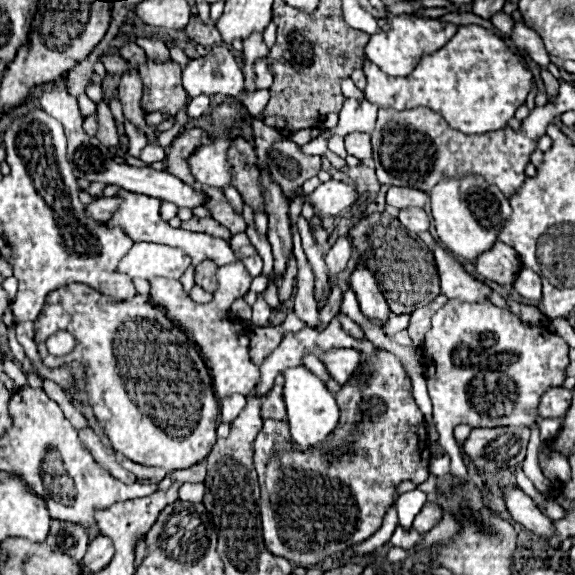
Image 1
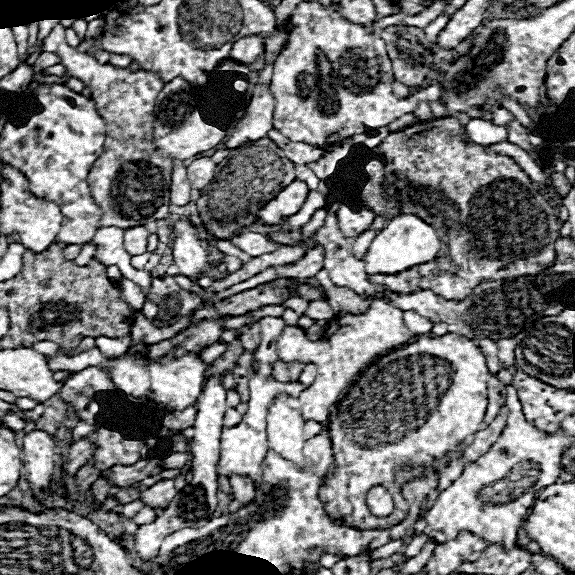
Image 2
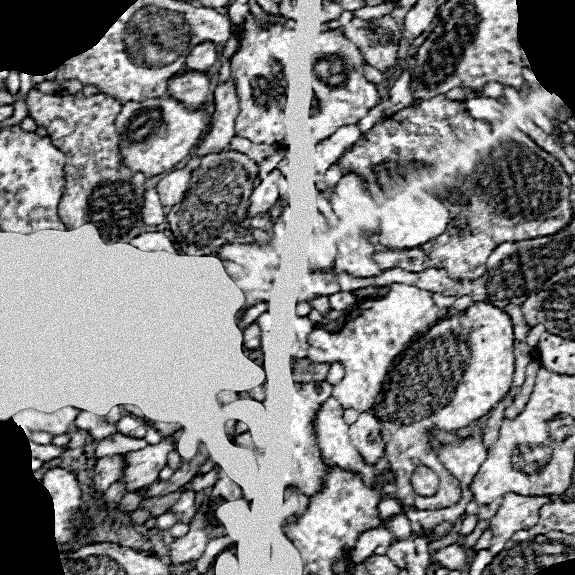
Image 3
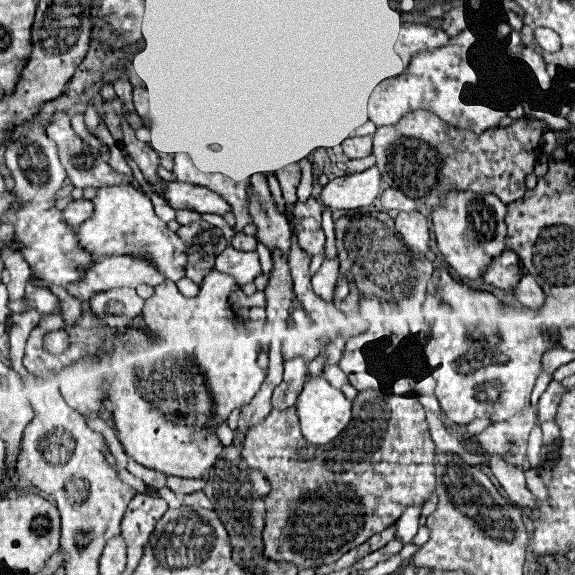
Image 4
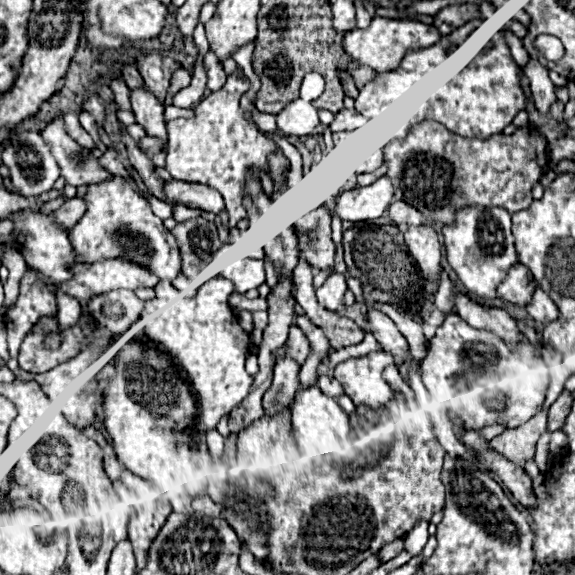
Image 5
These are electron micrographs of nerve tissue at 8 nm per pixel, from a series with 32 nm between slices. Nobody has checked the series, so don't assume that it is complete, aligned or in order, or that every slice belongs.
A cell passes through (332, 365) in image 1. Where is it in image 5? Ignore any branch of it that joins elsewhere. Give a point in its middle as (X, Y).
(360, 378)

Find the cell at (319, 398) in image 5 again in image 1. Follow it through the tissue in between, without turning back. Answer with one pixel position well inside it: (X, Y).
(313, 413)

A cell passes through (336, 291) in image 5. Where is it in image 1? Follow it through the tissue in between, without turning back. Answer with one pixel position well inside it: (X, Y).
(336, 259)

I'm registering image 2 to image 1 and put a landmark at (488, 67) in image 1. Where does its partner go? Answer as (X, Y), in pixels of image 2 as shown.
(37, 126)

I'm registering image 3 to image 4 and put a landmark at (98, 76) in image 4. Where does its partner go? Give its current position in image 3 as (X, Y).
(131, 525)

